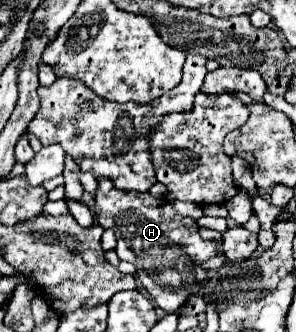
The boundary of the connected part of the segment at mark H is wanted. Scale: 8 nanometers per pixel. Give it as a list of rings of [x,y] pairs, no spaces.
[[[98,178],[98,190],[94,194],[94,200],[96,200],[96,206],[94,206],[96,222],[102,228],[112,228],[114,234],[116,234],[118,258],[128,260],[136,266],[136,278],[140,280],[140,284],[148,290],[148,294],[156,300],[156,304],[164,312],[176,314],[178,308],[188,302],[192,282],[198,284],[198,282],[206,280],[208,272],[202,264],[206,260],[218,256],[218,242],[216,240],[202,240],[198,236],[198,232],[194,230],[194,220],[192,218],[180,216],[168,200],[158,200],[150,192],[122,192],[122,190],[114,188],[112,180]]]

